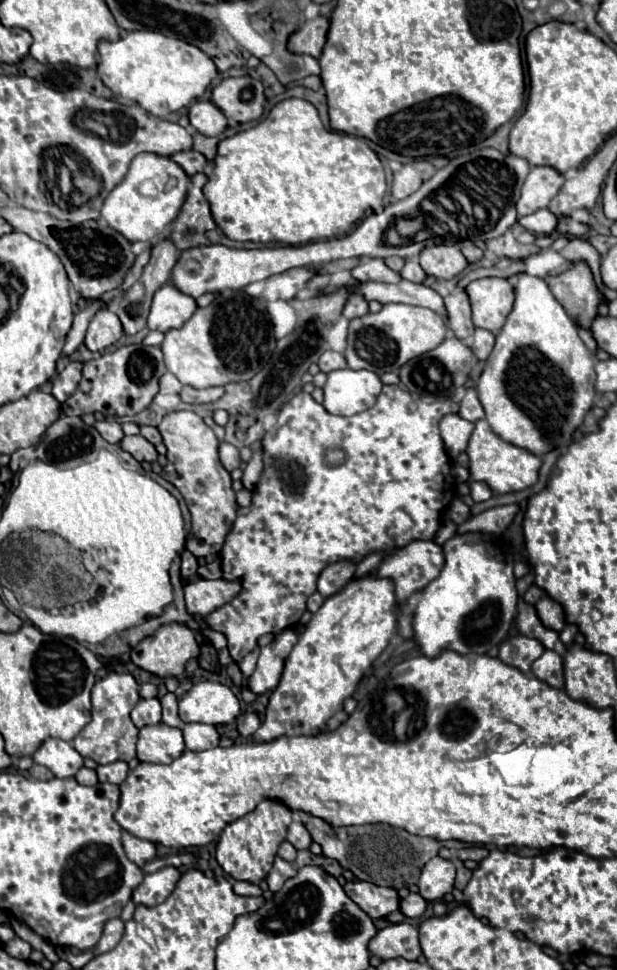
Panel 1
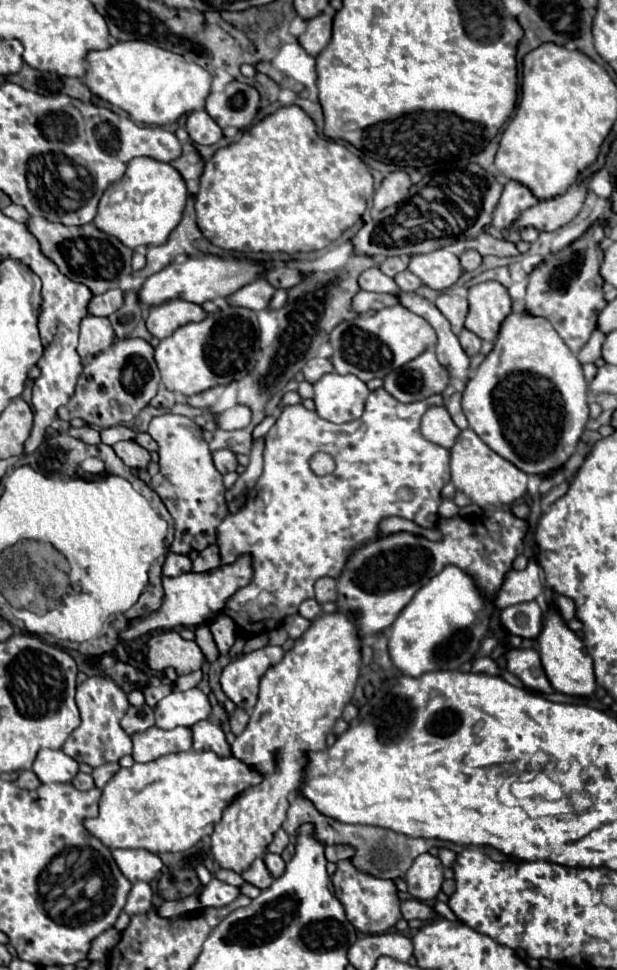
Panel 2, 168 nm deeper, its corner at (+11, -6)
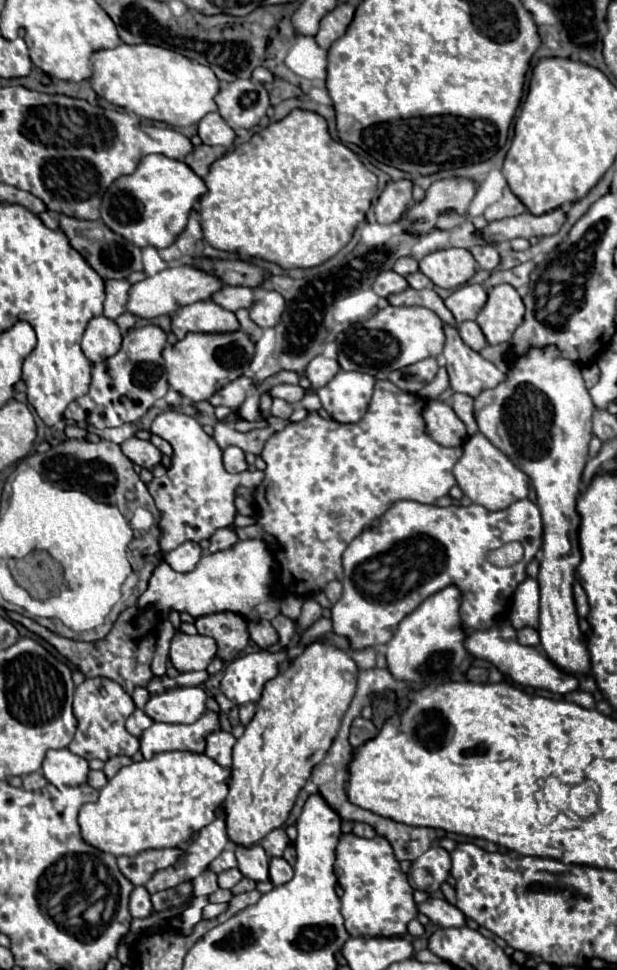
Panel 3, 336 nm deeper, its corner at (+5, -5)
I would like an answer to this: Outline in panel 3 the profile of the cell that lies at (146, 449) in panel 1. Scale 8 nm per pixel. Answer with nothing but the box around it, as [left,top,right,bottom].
[121,436,161,470]

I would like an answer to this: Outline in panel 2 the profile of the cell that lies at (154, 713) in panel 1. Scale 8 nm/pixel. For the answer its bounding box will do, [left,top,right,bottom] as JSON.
[121,705,155,735]

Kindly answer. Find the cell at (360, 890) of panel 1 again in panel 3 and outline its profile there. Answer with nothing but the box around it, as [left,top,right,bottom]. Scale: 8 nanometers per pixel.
[335,832,417,936]

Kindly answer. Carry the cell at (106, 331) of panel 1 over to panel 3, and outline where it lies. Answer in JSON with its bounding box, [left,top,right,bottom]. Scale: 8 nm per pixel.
[81,316,121,364]

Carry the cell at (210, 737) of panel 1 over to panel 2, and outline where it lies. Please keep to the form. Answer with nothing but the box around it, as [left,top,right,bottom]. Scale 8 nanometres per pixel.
[191,721,231,755]

